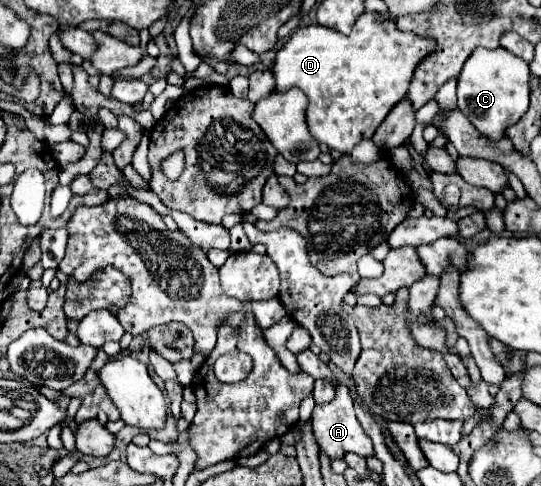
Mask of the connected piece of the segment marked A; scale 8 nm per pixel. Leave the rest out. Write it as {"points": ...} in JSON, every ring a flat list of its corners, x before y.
{"points":[[337,385,337,393,333,403,325,403,325,405,315,405,313,411,313,433,315,439,321,447,321,451,325,451,331,459,341,459,345,453,357,453,361,457,371,457,373,453,373,443,371,439,365,435,361,423,355,417,355,409,353,409,353,399,349,395,349,389,345,385]]}

